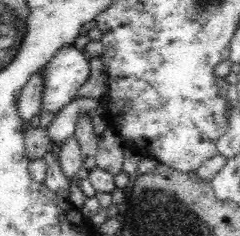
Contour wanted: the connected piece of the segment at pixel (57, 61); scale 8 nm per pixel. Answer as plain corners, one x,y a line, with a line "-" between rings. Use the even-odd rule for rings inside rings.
73,44
62,46
43,70
43,110
54,115
62,111
90,77
90,61

